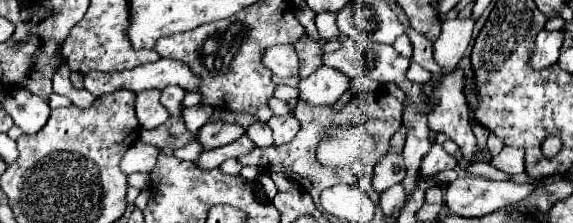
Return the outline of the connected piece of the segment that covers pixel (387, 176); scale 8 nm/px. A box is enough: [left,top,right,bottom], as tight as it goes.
[372,124,406,194]

